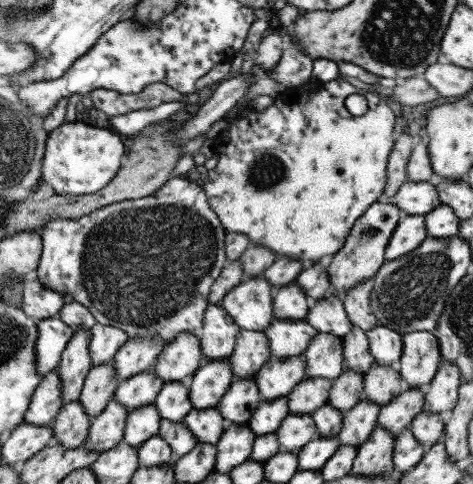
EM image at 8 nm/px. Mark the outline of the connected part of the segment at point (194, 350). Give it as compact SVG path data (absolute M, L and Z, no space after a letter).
M179 332L163 346L151 370L163 383L180 382L185 376L191 376L202 361L196 332Z

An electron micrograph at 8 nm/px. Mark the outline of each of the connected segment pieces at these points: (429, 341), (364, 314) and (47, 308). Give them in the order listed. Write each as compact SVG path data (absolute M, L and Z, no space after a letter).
M423 330L402 335L399 374L406 388L423 390L443 362L435 334Z
M373 277L361 282L357 287L343 293L342 304L349 322L352 326L369 331L377 325L376 318L369 306L369 295L371 294Z
M34 276L26 278L22 284L20 308L29 318L37 321L51 318L51 316L57 315L66 301L61 292L43 287L42 283Z

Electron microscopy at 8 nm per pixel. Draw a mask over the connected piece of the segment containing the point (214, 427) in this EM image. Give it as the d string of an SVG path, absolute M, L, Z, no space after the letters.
M216 407L205 408L205 410L193 408L181 422L191 434L194 434L197 443L207 442L213 445L219 440L226 425Z

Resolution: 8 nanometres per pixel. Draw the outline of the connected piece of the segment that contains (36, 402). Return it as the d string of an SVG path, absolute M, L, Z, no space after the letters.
M55 370L47 372L31 395L24 422L32 426L51 427L62 405L59 374Z

